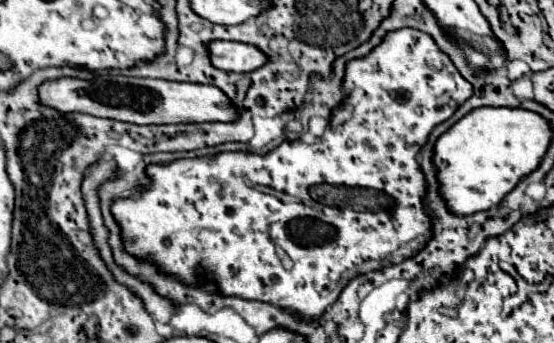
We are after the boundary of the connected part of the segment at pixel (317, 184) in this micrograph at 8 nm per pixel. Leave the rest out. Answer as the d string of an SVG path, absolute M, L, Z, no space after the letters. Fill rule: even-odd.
M398 29L394 33L388 33L386 39L364 59L354 59L346 65L346 77L344 77L344 89L350 89L346 103L354 107L354 115L348 123L338 127L328 127L324 133L324 141L316 145L306 145L302 141L284 141L268 155L254 155L254 153L220 153L214 157L198 157L198 159L180 159L170 165L150 165L148 175L152 183L138 199L120 199L114 201L112 213L116 221L122 227L122 237L126 241L126 251L138 257L150 255L154 263L158 263L162 269L174 273L184 283L194 283L196 273L202 267L202 271L208 271L208 277L214 279L222 293L236 295L242 299L260 299L266 303L276 303L278 307L290 309L294 313L300 313L304 319L316 319L320 317L340 295L340 291L346 287L350 279L356 275L368 271L368 261L382 261L398 263L406 257L416 255L432 237L434 237L434 225L432 217L426 213L426 177L420 169L418 155L422 147L428 141L428 135L436 125L450 119L454 111L472 97L474 89L472 85L460 75L460 71L454 67L452 59L436 45L436 41L418 29ZM278 249L284 249L286 255L294 261L294 267L286 271L278 259Z

